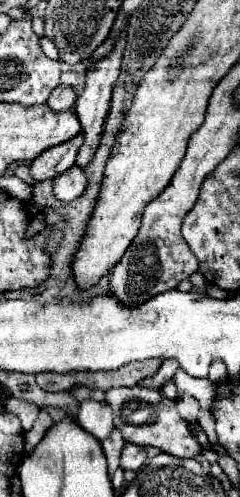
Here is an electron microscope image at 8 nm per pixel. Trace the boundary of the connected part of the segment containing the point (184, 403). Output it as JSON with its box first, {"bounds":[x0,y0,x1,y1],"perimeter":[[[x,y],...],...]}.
{"bounds":[176,395,200,423],"perimeter":[[[178,395],[176,405],[178,405],[178,413],[180,413],[186,421],[190,421],[190,423],[196,421],[198,411],[200,411],[200,401],[198,401],[198,399],[194,399],[194,397],[190,397],[190,395]]]}

